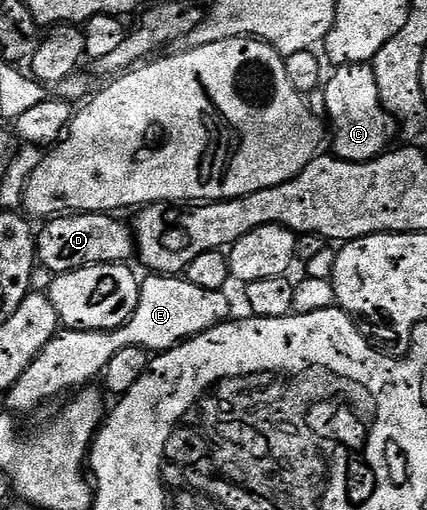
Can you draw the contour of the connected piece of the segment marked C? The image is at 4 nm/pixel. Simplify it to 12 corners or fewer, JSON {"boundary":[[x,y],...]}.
{"boundary":[[371,66],[327,76],[337,159],[369,163],[389,150],[390,118]]}

